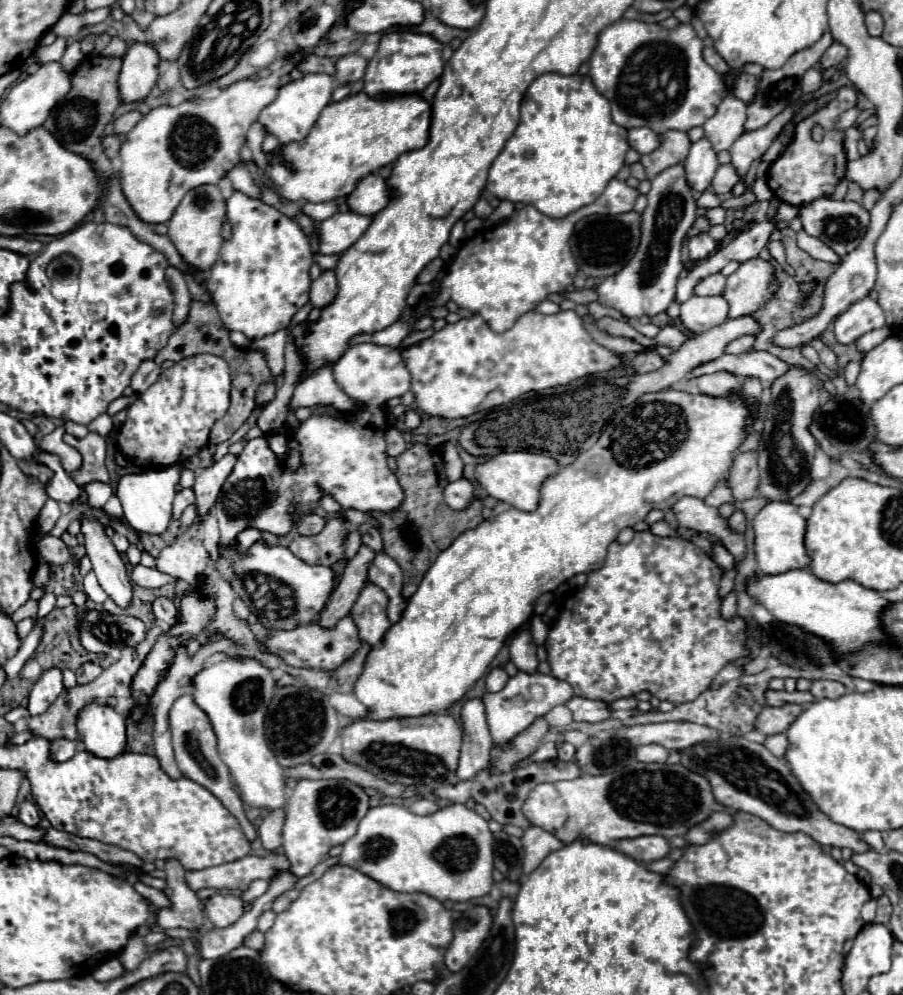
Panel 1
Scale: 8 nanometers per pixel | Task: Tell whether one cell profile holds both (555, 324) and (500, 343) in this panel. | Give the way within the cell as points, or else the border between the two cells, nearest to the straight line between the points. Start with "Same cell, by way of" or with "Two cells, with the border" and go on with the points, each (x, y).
Same cell, by way of (527, 339)

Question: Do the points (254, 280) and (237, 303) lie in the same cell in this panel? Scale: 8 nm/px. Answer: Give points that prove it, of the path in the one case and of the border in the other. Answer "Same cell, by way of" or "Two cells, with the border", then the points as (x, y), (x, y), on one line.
Same cell, by way of (248, 291)

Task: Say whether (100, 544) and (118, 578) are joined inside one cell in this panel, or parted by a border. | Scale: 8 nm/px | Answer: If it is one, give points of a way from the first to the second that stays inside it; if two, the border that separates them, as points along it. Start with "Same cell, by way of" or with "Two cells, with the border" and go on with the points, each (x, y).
Same cell, by way of (103, 566)

